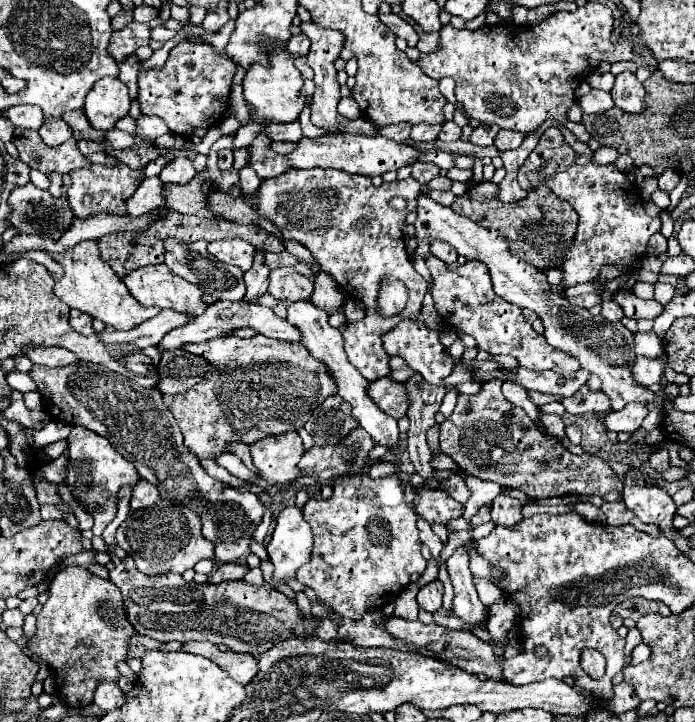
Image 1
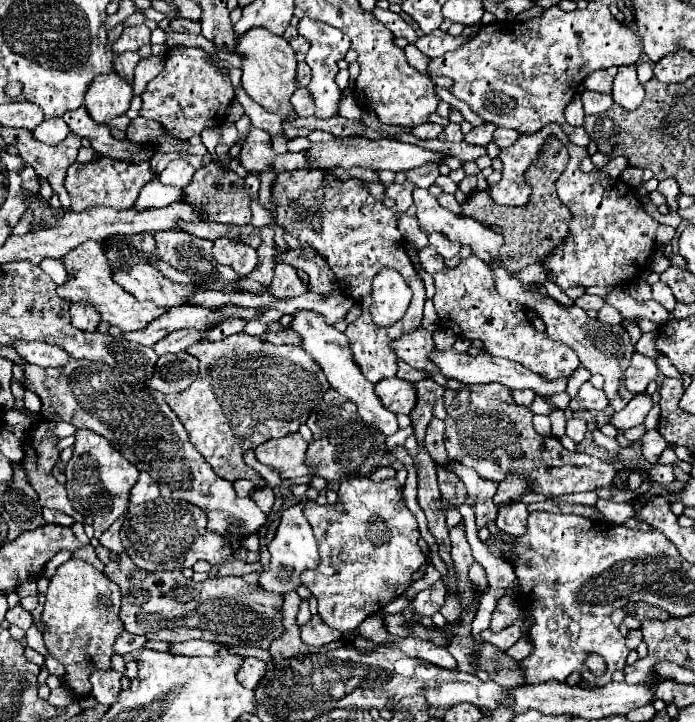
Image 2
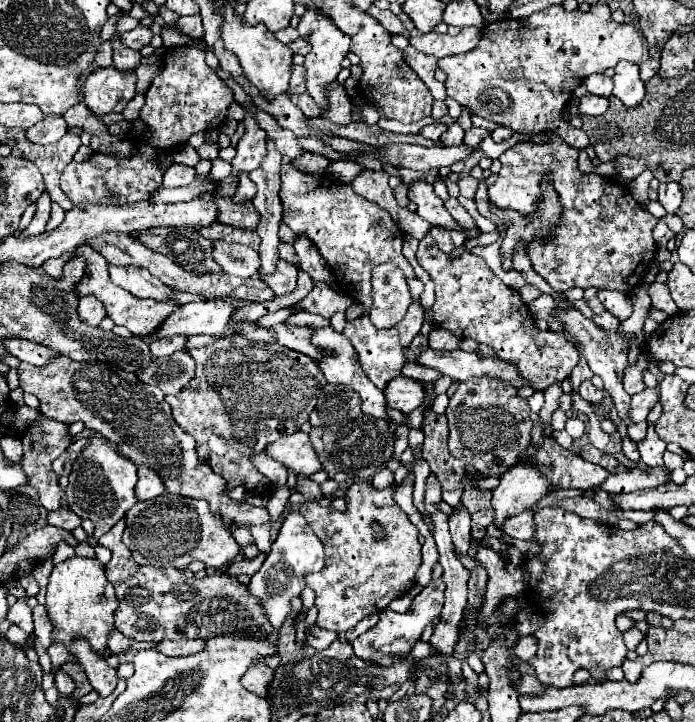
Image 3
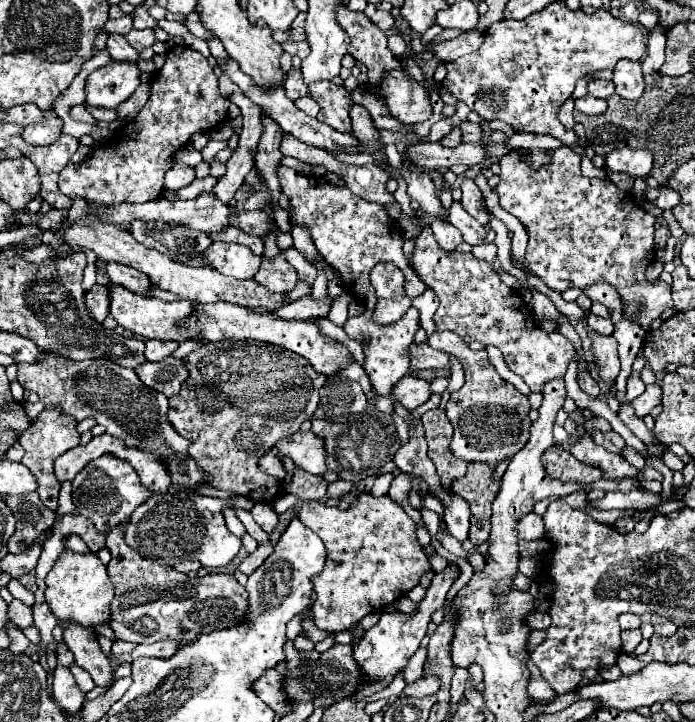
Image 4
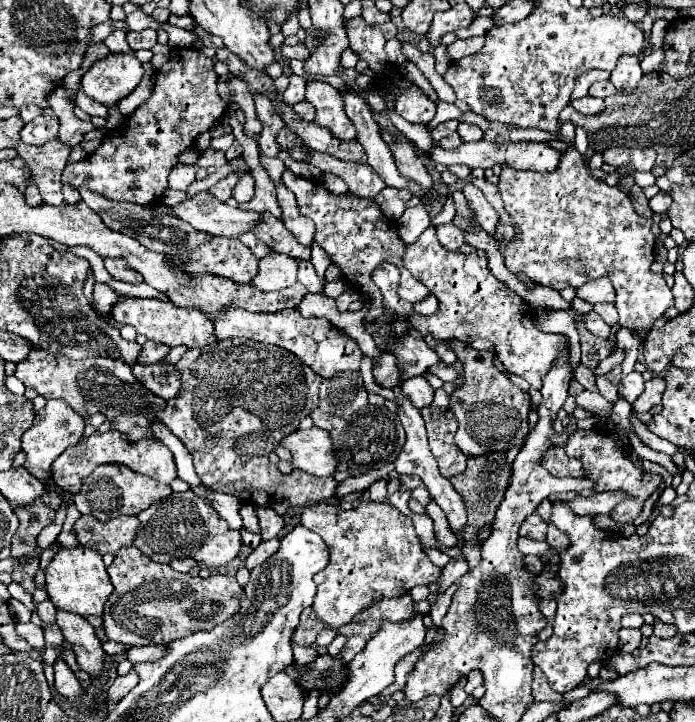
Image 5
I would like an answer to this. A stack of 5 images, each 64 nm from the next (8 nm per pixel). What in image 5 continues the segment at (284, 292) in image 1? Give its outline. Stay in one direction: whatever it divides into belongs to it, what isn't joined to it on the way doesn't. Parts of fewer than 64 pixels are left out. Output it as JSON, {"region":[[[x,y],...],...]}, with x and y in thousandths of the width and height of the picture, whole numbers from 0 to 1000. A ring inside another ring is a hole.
{"region":[[[388,349],[371,363],[371,382],[363,388],[363,393],[377,404],[394,404],[420,396],[426,391],[426,377],[429,363],[423,357]]]}

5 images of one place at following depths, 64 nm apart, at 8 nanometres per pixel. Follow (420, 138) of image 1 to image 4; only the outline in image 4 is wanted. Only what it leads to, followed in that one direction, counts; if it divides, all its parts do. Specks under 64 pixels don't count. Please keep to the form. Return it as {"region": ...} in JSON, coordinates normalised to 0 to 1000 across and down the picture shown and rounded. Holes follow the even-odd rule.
{"region":[[[639,163],[639,166],[633,166],[633,169],[627,169],[624,175],[622,175],[622,183],[619,183],[619,194],[622,197],[630,197],[636,188],[642,188],[647,180],[653,177],[653,172],[650,172],[650,166],[645,166],[645,163]]]}

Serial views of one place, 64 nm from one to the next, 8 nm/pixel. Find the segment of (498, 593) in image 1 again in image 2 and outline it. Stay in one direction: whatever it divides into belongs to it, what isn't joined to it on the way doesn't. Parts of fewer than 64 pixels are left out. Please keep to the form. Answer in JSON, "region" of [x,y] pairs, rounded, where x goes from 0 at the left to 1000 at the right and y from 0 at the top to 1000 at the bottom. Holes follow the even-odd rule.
{"region":[[[682,777],[675,787],[675,801],[679,806],[685,807],[694,821],[702,819],[702,806],[699,803],[698,791],[688,778]]]}

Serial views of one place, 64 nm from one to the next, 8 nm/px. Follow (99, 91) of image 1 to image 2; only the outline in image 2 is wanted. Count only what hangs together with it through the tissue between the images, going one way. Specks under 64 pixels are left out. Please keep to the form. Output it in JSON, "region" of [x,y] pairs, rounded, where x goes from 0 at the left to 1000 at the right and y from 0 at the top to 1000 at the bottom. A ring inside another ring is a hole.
{"region":[[[167,100],[141,102],[124,125],[124,152],[135,169],[150,172],[178,158],[190,139],[190,114],[176,111]]]}

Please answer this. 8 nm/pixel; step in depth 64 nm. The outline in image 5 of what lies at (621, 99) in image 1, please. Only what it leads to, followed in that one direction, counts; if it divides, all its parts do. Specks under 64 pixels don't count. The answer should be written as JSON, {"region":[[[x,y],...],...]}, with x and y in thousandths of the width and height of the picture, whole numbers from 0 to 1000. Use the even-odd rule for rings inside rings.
{"region":[[[895,78],[883,100],[878,102],[878,114],[886,119],[886,125],[898,125],[898,127],[912,127],[921,108],[924,108],[924,97],[918,78]]]}

